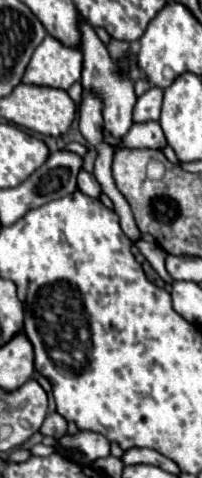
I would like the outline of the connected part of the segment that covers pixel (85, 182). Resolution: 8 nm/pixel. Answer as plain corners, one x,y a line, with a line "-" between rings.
81,172
79,174
79,178
77,178
77,186
79,186
79,190
83,192
83,194
87,194
89,198
99,198
101,196
101,186
99,186
99,182
95,180
95,176
93,174
89,174
89,172

